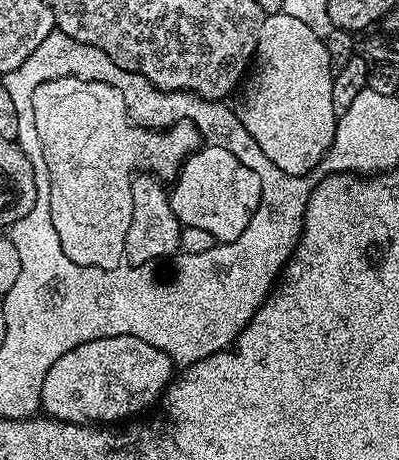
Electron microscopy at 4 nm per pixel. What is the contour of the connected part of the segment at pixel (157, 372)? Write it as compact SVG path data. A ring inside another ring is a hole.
M121 335L117 339L101 337L93 345L82 343L69 349L65 357L57 357L57 361L53 361L49 373L45 373L45 385L41 385L39 405L44 416L66 423L115 425L120 421L130 420L138 411L143 411L154 403L156 406L172 378L171 358L161 349L149 345L149 341L141 341L141 337L128 335Z

